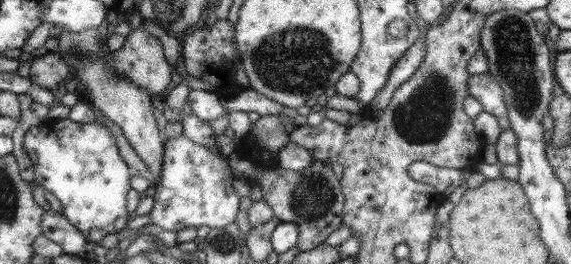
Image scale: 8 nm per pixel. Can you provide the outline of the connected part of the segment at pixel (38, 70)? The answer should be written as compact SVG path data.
M54 52L46 53L37 58L29 58L29 61L31 65L27 79L38 87L50 90L70 75L68 65Z

